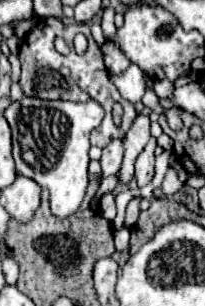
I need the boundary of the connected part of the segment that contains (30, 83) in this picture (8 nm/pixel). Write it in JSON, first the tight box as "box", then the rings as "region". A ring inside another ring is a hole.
{"box":[19,17,137,147],"region":[[[55,17],[41,19],[29,31],[29,35],[23,39],[21,49],[19,49],[19,59],[21,59],[21,79],[19,79],[19,83],[21,83],[21,89],[23,89],[25,95],[39,97],[39,99],[65,99],[65,101],[75,101],[75,103],[85,103],[85,101],[93,99],[93,101],[97,101],[105,109],[103,121],[99,123],[99,127],[95,127],[91,131],[91,145],[107,147],[111,141],[121,139],[125,135],[125,131],[129,129],[129,125],[133,123],[137,111],[135,111],[133,103],[125,101],[119,95],[117,87],[109,81],[109,73],[107,73],[107,69],[103,65],[101,49],[93,41],[87,23],[63,23],[61,19],[55,19]],[[77,33],[83,33],[89,39],[89,49],[87,49],[85,55],[77,55],[73,51],[73,37]],[[55,37],[63,37],[67,41],[67,45],[71,47],[71,53],[69,55],[57,53],[57,49],[53,45]],[[113,103],[121,103],[123,109],[125,109],[123,127],[121,129],[115,127],[115,123],[111,119],[111,107],[113,107]]]}

